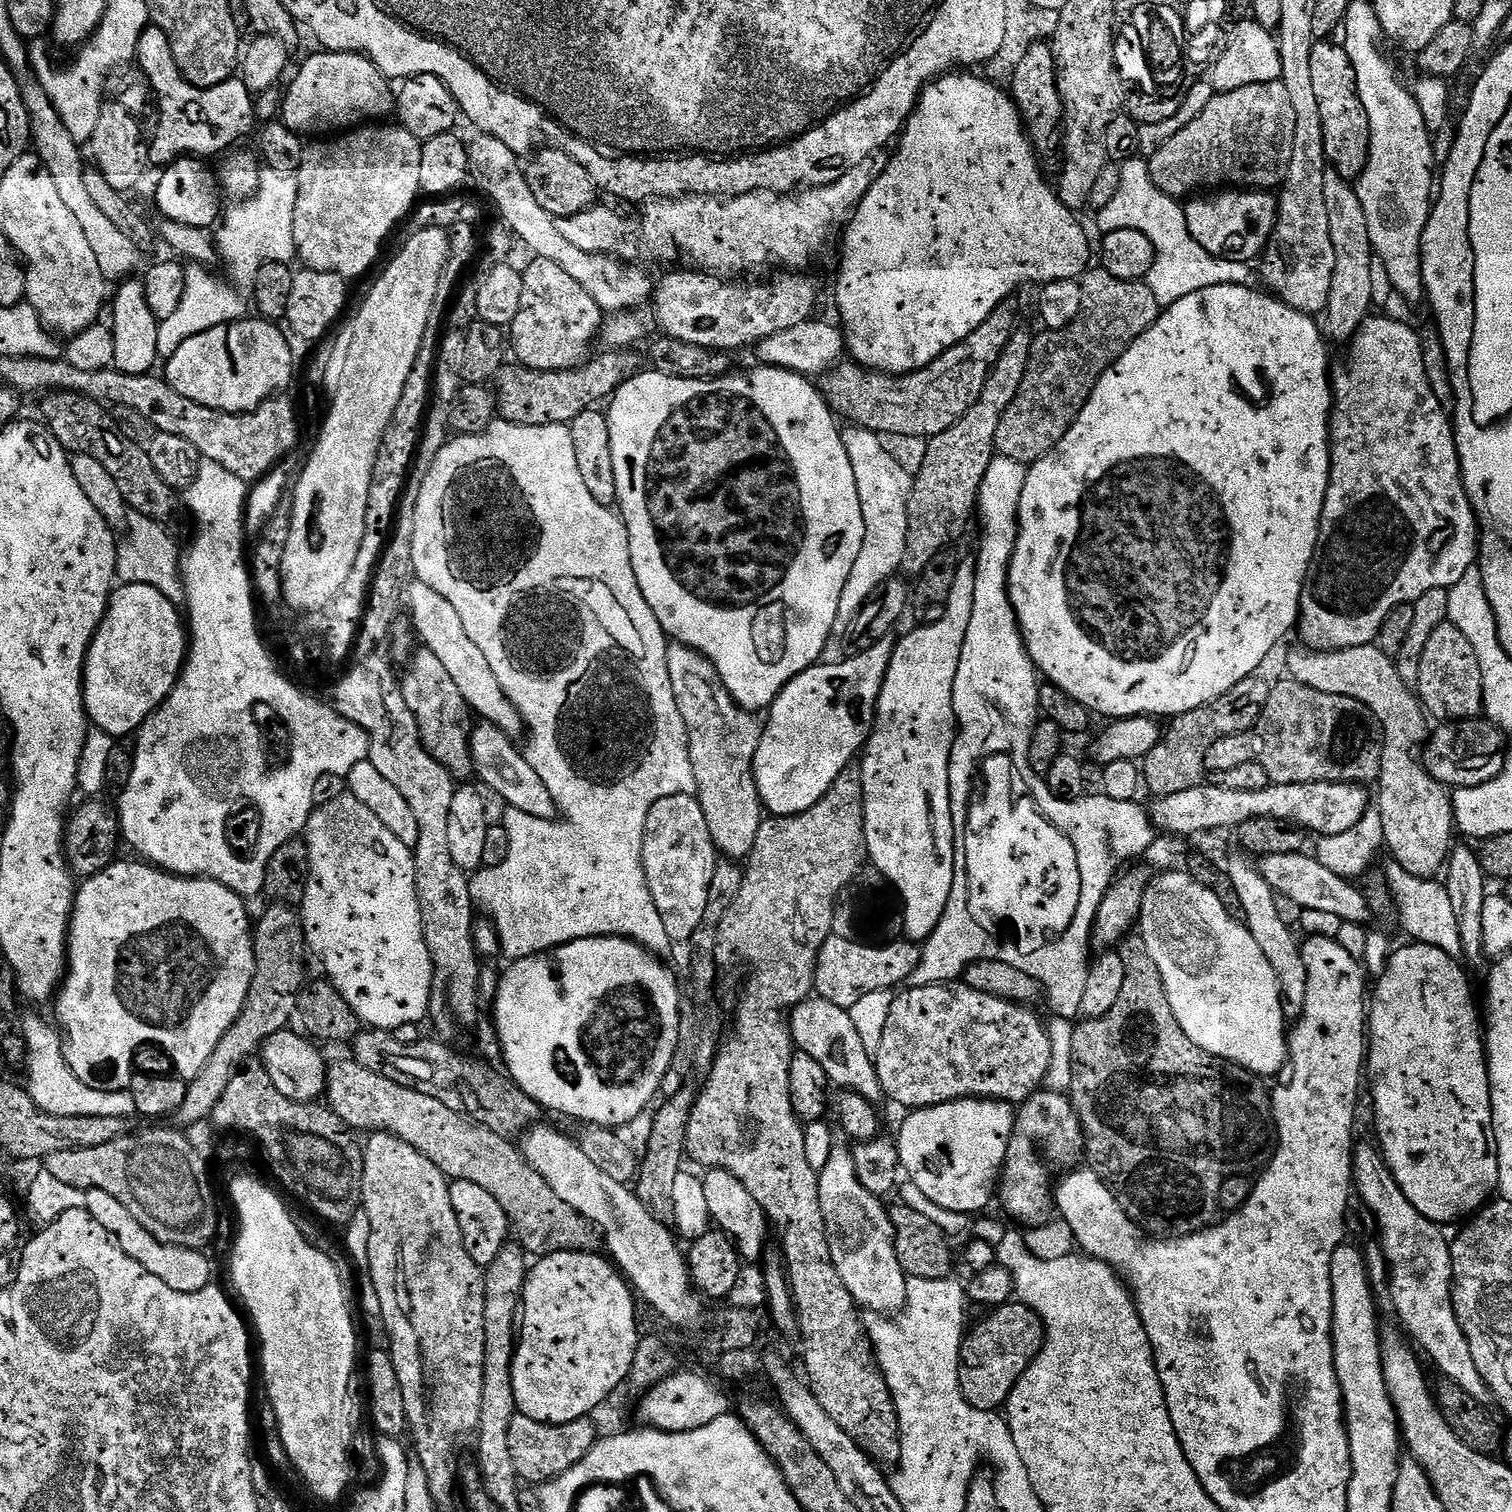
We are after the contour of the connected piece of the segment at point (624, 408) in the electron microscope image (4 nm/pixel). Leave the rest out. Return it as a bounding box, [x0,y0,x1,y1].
[606,366,866,714]

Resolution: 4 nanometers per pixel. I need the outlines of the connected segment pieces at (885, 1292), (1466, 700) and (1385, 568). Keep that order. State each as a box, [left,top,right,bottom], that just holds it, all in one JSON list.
[[818,1143,909,1314],[1414,622,1483,721],[1298,314,1480,652]]

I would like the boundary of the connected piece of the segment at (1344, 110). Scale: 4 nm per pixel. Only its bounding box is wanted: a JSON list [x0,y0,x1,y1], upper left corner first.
[1310,39,1370,182]

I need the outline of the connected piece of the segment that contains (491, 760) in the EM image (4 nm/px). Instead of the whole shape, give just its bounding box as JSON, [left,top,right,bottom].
[468,722,554,820]

